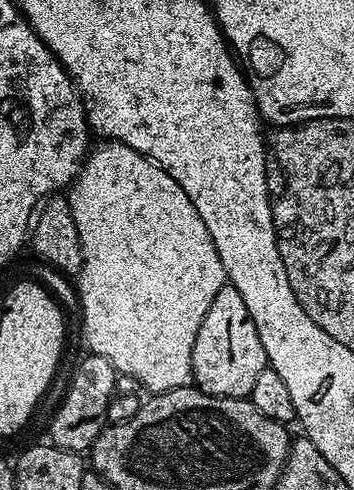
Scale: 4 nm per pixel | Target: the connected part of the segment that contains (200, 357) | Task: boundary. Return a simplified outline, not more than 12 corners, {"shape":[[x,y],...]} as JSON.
{"shape":[[241,292],[213,296],[193,340],[194,385],[250,399],[268,366]]}

